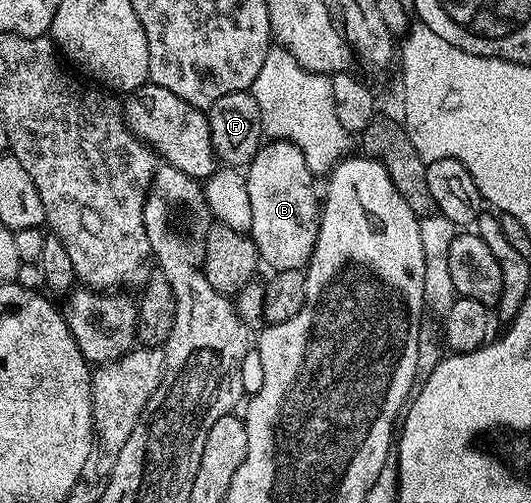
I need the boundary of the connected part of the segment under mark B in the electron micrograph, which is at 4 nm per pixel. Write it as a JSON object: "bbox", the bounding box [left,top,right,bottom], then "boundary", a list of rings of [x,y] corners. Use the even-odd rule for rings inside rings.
{"bbox":[246,140,321,270],"boundary":[[[269,140],[261,144],[260,149],[246,166],[246,180],[250,195],[250,208],[253,216],[250,236],[261,262],[269,265],[269,270],[304,269],[310,255],[314,251],[314,243],[318,239],[320,226],[321,202],[318,193],[312,190],[314,175],[306,167],[306,159],[302,159],[302,151],[289,141]]]}

